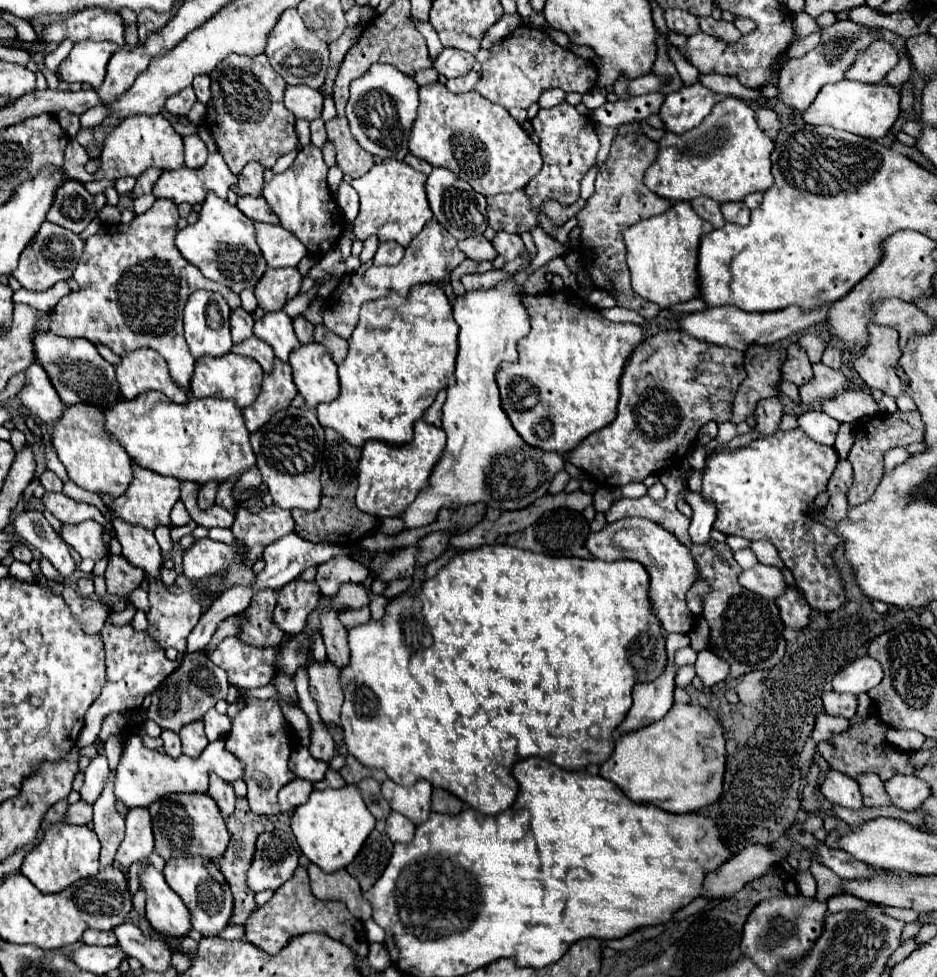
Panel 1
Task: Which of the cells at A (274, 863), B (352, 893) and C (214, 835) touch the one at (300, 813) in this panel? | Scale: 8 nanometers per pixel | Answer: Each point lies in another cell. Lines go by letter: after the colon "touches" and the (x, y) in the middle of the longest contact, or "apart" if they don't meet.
A: touches (296, 843)
B: touches (324, 871)
C: apart

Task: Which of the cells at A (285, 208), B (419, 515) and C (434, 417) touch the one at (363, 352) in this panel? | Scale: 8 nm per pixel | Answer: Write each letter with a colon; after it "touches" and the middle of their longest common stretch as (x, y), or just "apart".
A: apart
B: touches (457, 347)
C: touches (434, 401)

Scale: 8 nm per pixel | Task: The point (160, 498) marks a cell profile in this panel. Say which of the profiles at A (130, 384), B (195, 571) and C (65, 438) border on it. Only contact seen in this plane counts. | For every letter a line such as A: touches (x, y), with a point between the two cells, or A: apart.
A: apart
B: apart
C: touches (128, 485)

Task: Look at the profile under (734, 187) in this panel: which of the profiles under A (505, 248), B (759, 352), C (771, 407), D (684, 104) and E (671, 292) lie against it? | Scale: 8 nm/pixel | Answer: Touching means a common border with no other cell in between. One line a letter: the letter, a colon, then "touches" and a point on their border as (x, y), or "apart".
A: apart
B: apart
C: apart
D: touches (697, 124)
E: touches (680, 201)

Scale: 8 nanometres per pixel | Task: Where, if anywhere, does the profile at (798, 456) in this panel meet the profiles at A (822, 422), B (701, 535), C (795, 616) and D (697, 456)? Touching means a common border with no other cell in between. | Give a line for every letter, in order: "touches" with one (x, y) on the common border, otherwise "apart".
A: touches (814, 439)
B: touches (715, 505)
C: touches (808, 603)
D: touches (705, 462)

